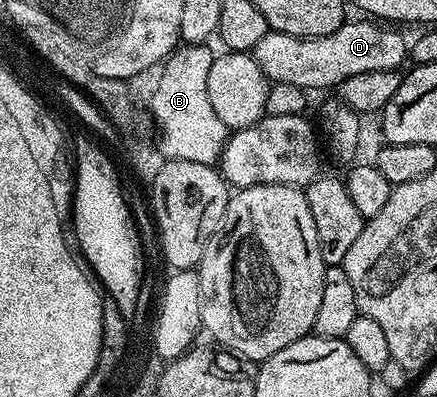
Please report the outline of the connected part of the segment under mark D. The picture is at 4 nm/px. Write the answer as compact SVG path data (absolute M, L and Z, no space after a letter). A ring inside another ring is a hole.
M361 17L358 23L346 21L339 29L335 29L335 33L327 33L318 39L300 39L294 35L270 30L263 37L263 41L253 47L251 54L270 83L299 85L307 92L316 93L324 87L340 88L341 83L347 81L347 77L355 77L355 73L375 73L375 69L398 70L402 66L400 63L407 59L407 39L405 43L404 37L396 29L398 30L396 26Z

